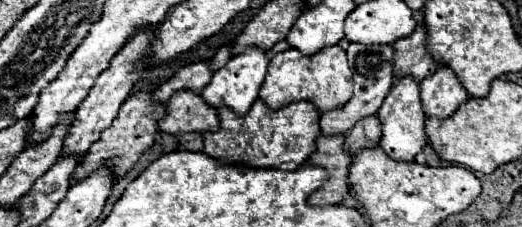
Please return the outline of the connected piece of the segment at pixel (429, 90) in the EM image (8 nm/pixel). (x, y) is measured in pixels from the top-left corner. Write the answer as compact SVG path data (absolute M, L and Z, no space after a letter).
M441 66L433 76L421 82L421 100L427 118L447 118L467 98L469 94L463 90L453 70L447 66Z

